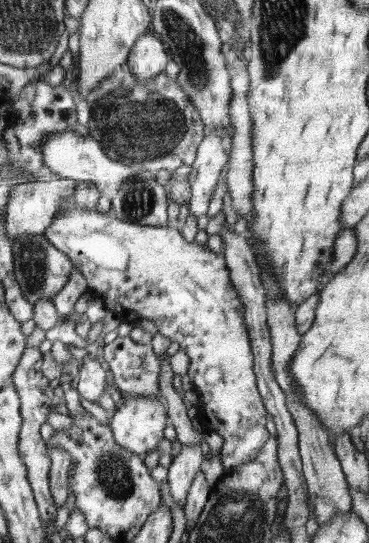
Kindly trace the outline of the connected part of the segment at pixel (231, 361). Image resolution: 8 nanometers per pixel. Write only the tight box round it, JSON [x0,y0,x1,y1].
[43,200,270,472]

